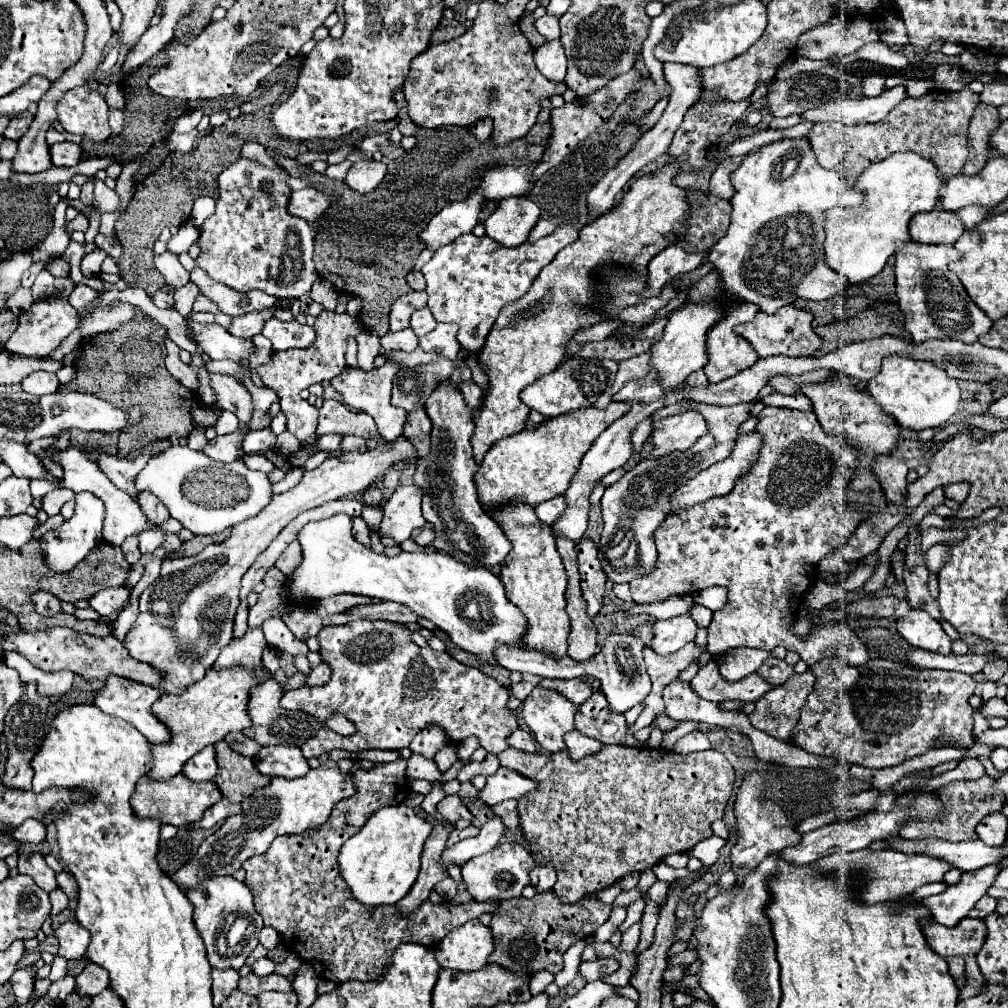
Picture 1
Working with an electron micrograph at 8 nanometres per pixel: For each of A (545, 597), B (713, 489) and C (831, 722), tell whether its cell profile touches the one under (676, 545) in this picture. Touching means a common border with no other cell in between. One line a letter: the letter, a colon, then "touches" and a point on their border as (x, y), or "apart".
A: apart
B: touches (733, 483)
C: touches (842, 659)

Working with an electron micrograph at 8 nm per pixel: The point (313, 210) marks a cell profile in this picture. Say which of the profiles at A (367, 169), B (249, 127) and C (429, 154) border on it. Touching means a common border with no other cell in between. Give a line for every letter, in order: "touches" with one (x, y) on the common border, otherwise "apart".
A: apart
B: apart
C: touches (327, 194)

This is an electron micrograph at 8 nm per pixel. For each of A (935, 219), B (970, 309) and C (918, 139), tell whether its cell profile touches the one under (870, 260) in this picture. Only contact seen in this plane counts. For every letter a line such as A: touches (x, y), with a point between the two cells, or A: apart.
A: touches (914, 215)
B: touches (897, 244)
C: touches (904, 151)

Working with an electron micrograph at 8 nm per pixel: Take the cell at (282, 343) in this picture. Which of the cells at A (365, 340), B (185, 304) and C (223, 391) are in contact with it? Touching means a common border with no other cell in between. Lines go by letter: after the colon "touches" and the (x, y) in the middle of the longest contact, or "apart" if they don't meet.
A: apart
B: apart
C: apart

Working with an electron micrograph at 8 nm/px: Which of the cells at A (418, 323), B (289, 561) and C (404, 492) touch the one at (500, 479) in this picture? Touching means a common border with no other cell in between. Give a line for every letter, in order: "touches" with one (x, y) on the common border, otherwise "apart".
A: apart
B: apart
C: apart

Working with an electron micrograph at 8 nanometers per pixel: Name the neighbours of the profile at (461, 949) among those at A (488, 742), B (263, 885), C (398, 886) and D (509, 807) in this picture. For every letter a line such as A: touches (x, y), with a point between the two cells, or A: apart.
A: apart
B: touches (453, 928)
C: apart
D: apart

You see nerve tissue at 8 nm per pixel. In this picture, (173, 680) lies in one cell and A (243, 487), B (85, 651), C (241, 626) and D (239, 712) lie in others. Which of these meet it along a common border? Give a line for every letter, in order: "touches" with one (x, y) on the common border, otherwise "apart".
A: touches (254, 514)
B: touches (142, 662)
C: touches (234, 617)
D: touches (188, 686)

